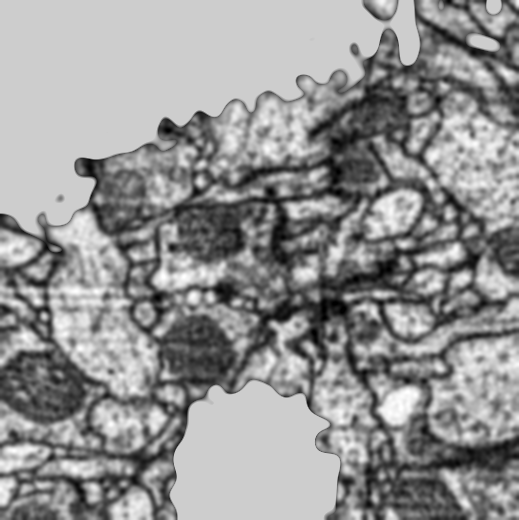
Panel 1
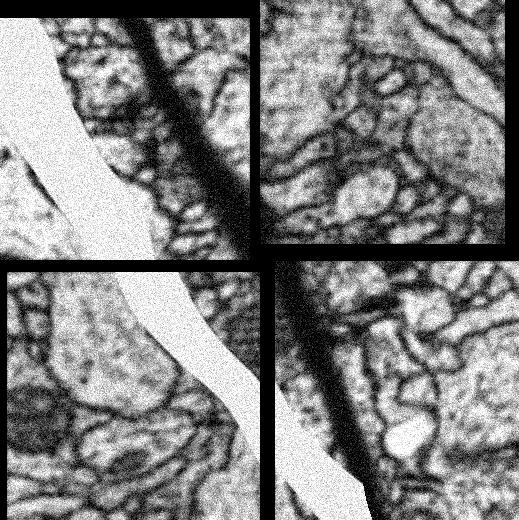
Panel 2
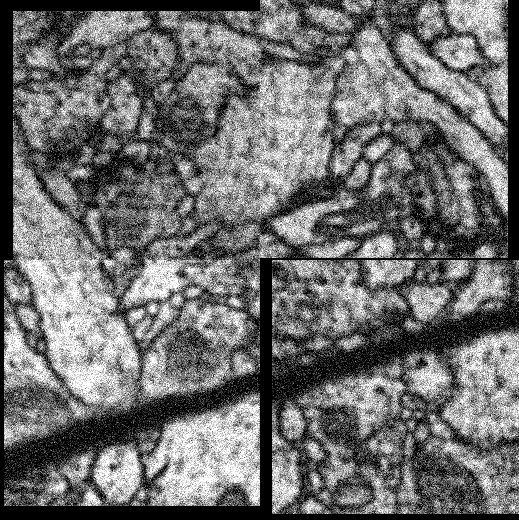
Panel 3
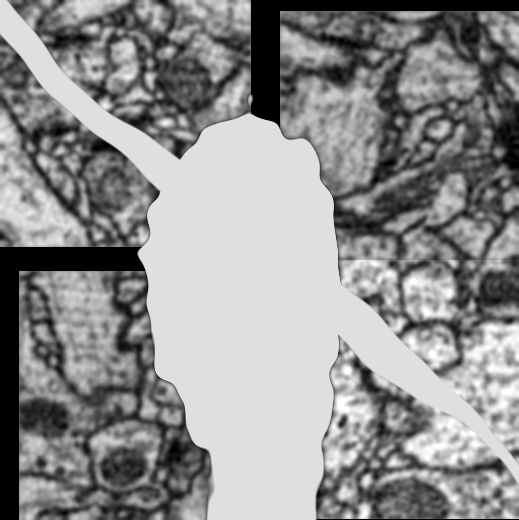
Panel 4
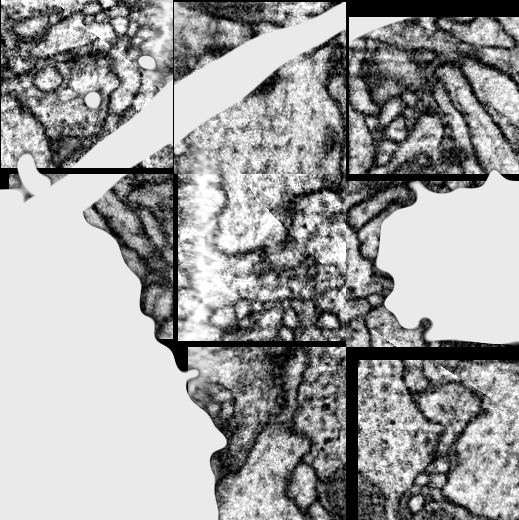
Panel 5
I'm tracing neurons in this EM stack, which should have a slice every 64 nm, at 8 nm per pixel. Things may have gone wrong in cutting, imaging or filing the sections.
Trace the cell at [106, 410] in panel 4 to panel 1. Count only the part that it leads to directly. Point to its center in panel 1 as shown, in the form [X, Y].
[30, 392]

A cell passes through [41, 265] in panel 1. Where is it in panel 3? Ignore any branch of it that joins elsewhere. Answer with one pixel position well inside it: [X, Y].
[19, 291]

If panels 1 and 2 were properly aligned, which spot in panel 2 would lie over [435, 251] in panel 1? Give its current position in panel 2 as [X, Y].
[414, 229]

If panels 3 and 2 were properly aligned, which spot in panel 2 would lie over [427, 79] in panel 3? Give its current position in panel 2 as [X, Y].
[434, 23]

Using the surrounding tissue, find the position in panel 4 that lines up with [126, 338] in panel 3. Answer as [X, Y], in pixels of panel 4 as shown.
[138, 359]

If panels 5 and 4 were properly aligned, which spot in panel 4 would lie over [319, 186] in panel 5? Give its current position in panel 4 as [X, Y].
[339, 211]

